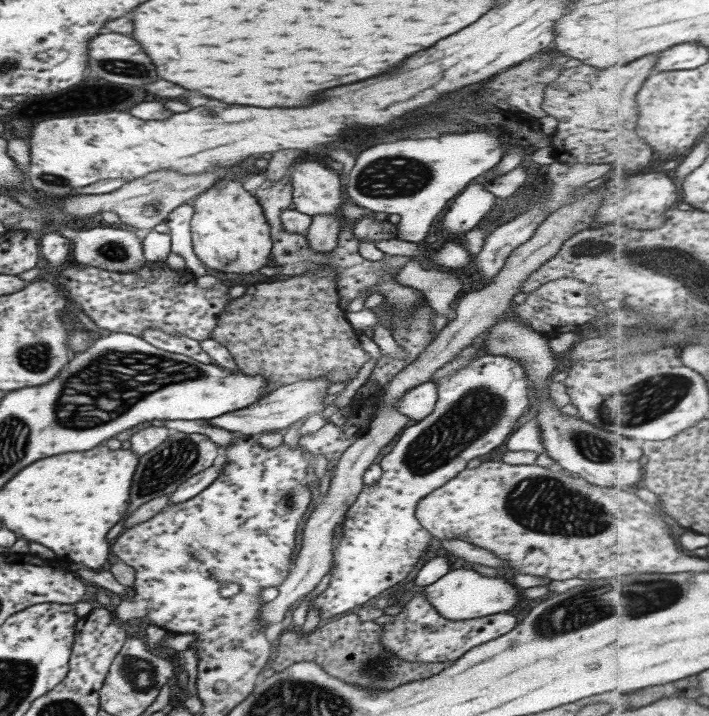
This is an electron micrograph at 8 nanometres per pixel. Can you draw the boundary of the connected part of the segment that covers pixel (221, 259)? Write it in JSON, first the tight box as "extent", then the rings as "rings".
{"extent":[190,179,271,274],"rings":[[[219,179],[211,188],[201,192],[191,200],[193,214],[190,218],[190,239],[193,252],[197,260],[209,272],[251,274],[257,272],[267,264],[267,256],[271,248],[269,225],[262,213],[262,208],[257,204],[254,196],[242,188],[238,180]]]}

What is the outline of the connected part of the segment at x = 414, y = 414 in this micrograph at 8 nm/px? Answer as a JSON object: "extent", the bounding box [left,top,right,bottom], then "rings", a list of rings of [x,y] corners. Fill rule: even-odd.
{"extent":[393,380,436,420],"rings":[[[433,380],[422,382],[408,390],[393,405],[408,420],[421,420],[434,408],[436,400],[436,383]]]}

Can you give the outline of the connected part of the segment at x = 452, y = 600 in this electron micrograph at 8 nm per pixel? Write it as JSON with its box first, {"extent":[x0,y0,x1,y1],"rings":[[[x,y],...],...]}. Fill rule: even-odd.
{"extent":[424,569,520,621],"rings":[[[453,569],[424,586],[425,601],[435,608],[437,614],[453,621],[470,620],[507,612],[519,602],[520,591],[506,579],[483,576],[473,569]]]}

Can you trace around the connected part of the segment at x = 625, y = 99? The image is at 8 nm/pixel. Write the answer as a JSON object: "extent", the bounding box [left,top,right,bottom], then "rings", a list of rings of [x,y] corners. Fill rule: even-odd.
{"extent":[540,54,659,170],"rings":[[[659,54],[655,58],[641,58],[641,62],[631,62],[629,66],[611,66],[611,68],[595,69],[589,65],[579,65],[563,69],[560,76],[546,86],[540,107],[547,115],[557,119],[557,127],[549,137],[551,156],[554,162],[587,162],[601,165],[613,162],[613,167],[631,166],[627,170],[635,170],[633,166],[645,166],[645,162],[653,162],[657,158],[641,138],[637,138],[637,122],[641,122],[641,108],[637,104],[637,92],[645,84],[645,80],[655,72]]]}

